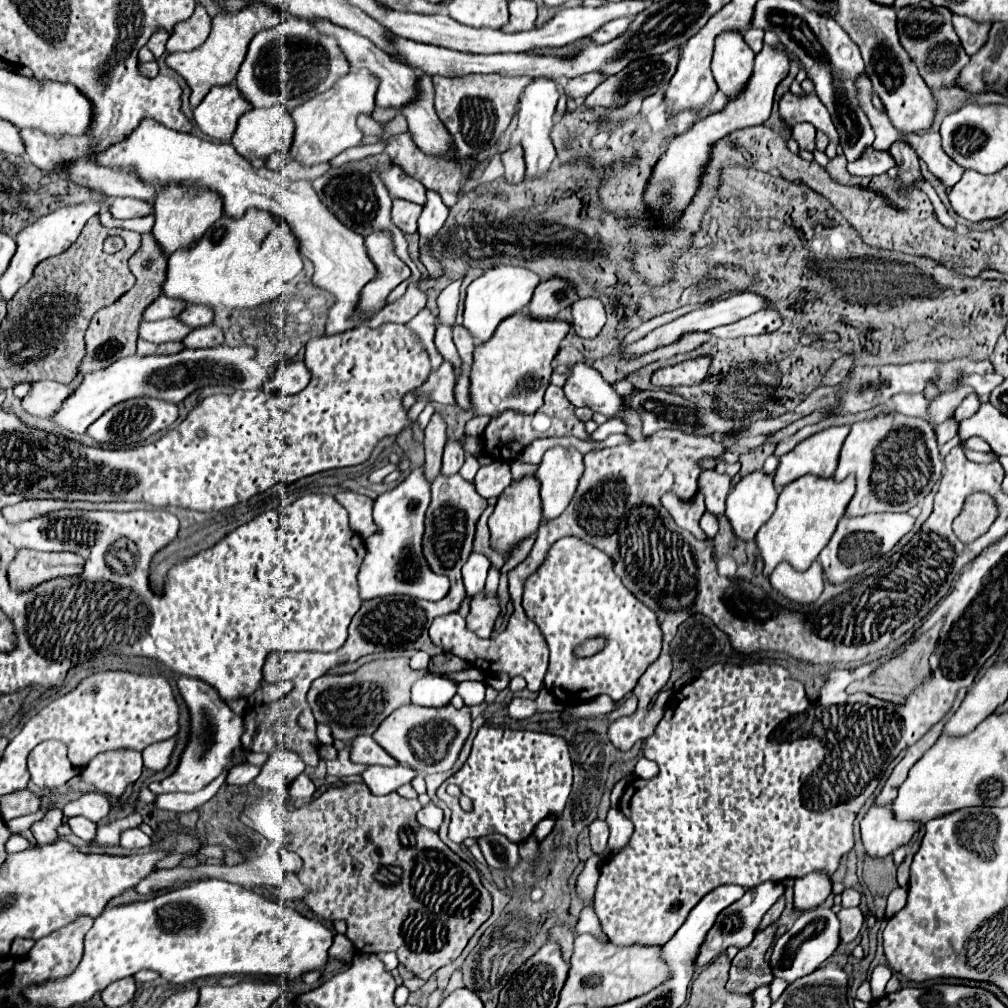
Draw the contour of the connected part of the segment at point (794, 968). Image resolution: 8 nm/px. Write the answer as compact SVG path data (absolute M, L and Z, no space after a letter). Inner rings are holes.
M822 906L806 910L806 912L802 912L798 916L798 920L794 922L794 926L776 940L774 950L772 950L772 958L770 958L772 972L774 972L776 978L782 978L786 982L794 982L796 978L802 978L802 976L814 972L822 962L826 962L832 956L832 952L838 948L838 944L840 944L840 920L838 920L838 916L830 908L822 908ZM812 920L814 920L814 936L808 938L808 940L804 940L804 942L800 942L800 946L796 948L796 952L790 954L788 952L788 942L794 936L798 936L804 930L804 926L808 926Z

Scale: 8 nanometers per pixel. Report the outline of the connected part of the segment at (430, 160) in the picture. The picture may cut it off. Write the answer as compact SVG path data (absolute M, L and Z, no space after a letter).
M408 132L398 134L398 136L392 136L392 138L388 140L384 152L386 152L386 154L392 158L392 162L394 162L396 166L400 166L408 176L420 180L420 182L426 186L426 190L438 192L438 194L442 196L442 202L444 202L446 206L456 204L458 194L460 194L460 184L468 178L468 174L462 172L462 162L460 162L460 160L452 160L452 158L436 160L434 156L424 156L424 152L420 152L420 150L416 148L416 144L412 144L412 138L408 136Z

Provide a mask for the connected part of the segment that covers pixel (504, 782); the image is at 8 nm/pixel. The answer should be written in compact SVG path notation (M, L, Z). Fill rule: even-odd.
M482 726L466 764L450 776L436 794L452 810L448 828L452 842L462 844L466 838L478 838L485 836L487 830L494 830L504 834L510 842L520 844L532 834L540 820L562 814L572 783L572 761L564 738L547 732ZM446 784L456 784L462 794L470 796L474 810L464 812L456 796L446 796Z

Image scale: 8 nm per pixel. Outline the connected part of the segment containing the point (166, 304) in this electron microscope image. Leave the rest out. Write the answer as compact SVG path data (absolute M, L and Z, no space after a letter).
M158 296L148 312L144 312L144 320L162 320L162 318L172 318L172 316L178 316L182 310L184 310L186 302L184 300L178 300L178 298L168 298L168 296Z

